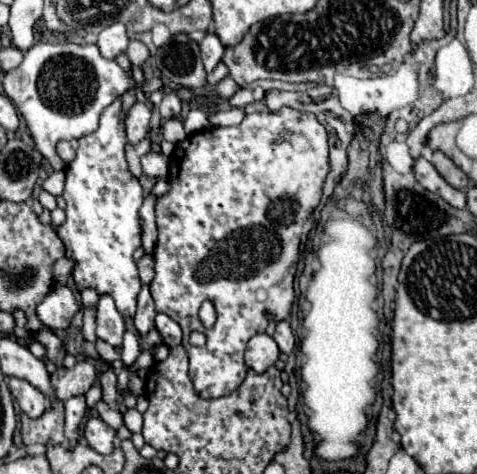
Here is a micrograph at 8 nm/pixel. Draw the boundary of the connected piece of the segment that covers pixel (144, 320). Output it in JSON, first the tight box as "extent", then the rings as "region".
{"extent":[135,286,155,336],"region":[[[143,286],[139,292],[139,306],[135,314],[135,328],[141,336],[147,336],[155,328],[155,308],[153,308],[153,298],[149,294],[149,286]]]}

